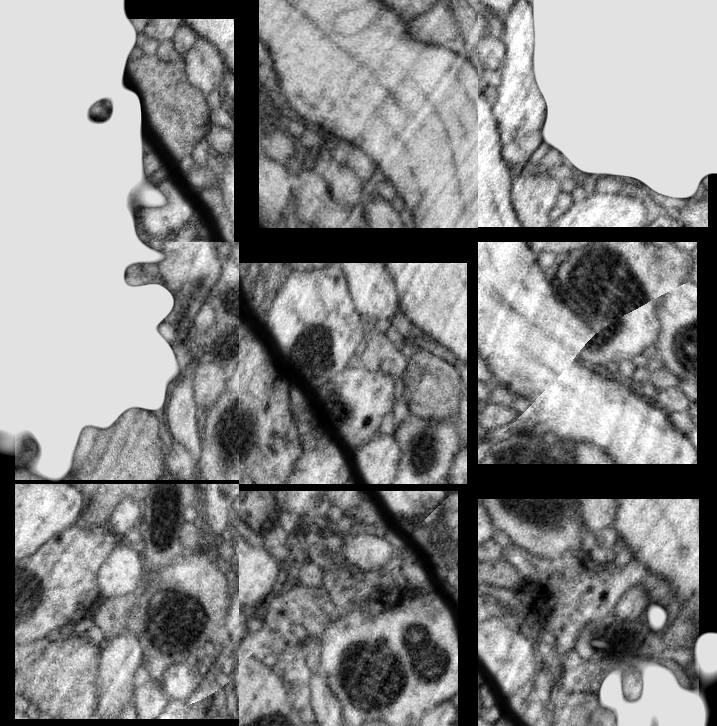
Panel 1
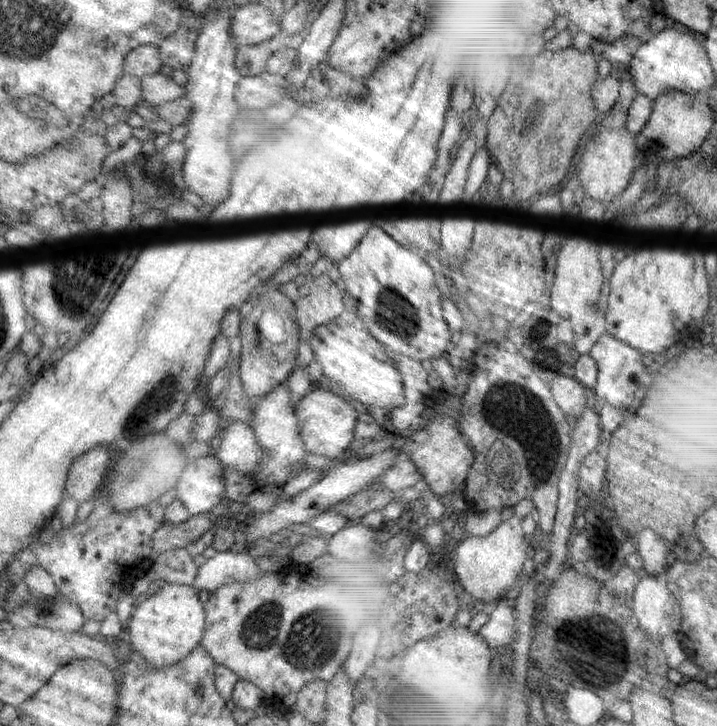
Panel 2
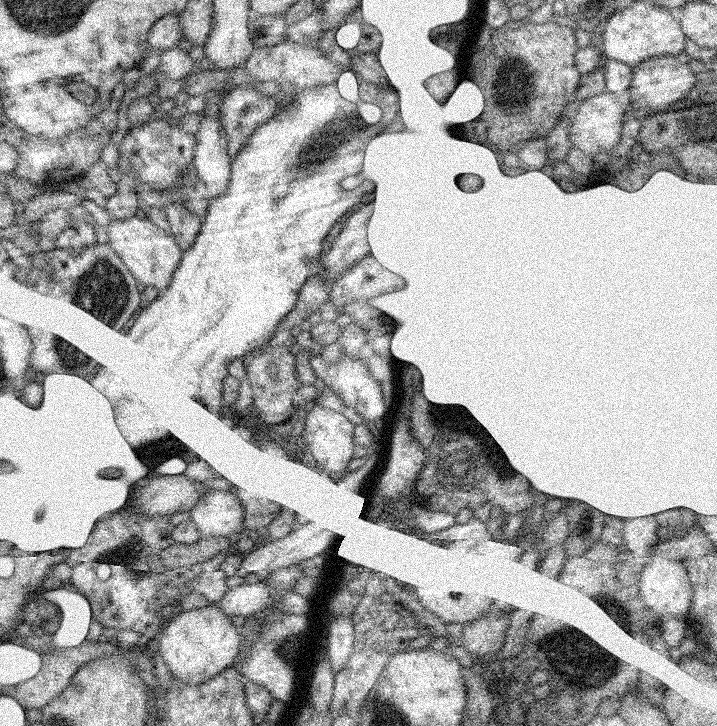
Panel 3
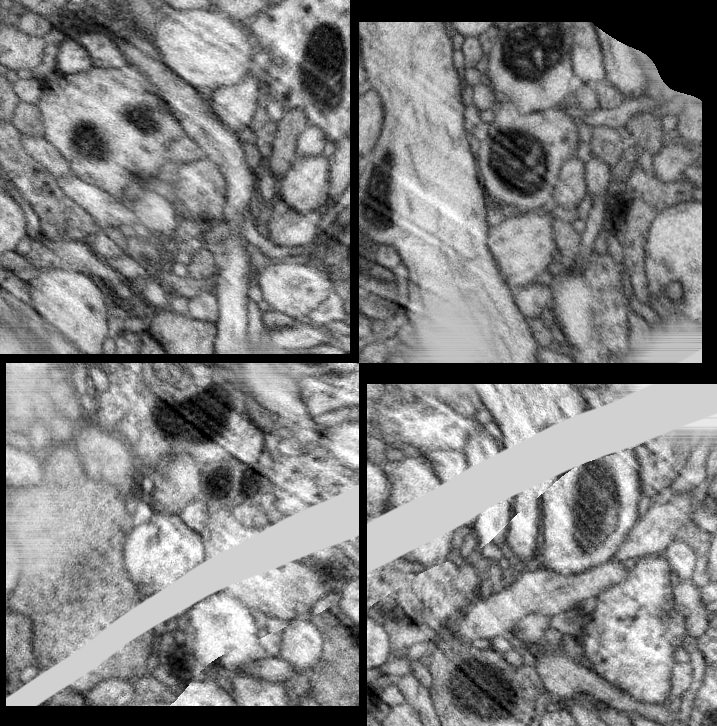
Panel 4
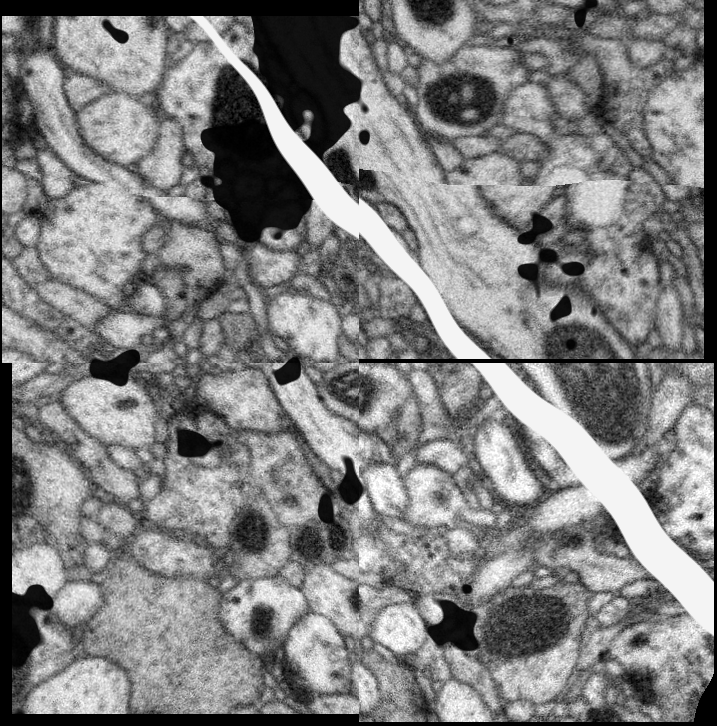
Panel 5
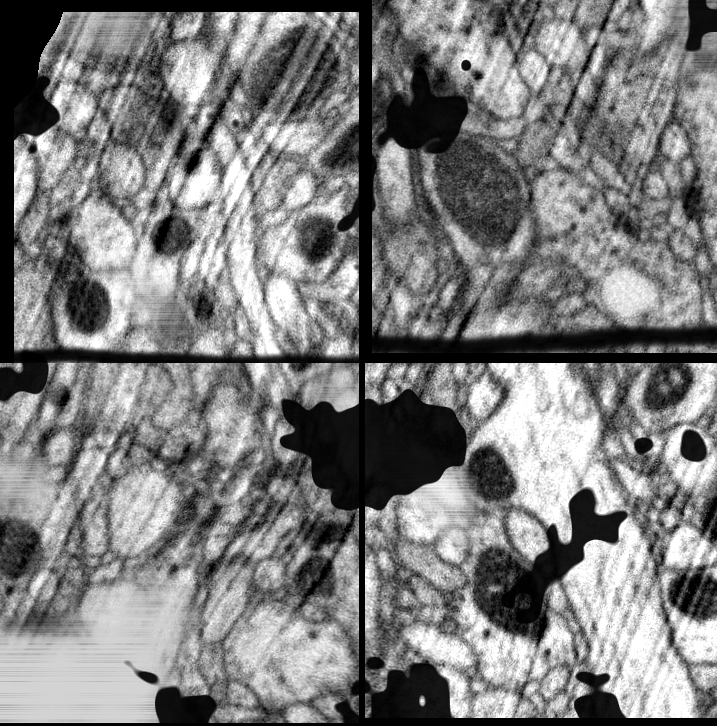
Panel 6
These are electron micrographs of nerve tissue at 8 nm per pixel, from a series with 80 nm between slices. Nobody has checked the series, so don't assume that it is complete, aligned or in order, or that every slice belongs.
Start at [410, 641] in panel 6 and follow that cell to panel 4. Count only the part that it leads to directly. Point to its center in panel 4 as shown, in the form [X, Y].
[234, 107]

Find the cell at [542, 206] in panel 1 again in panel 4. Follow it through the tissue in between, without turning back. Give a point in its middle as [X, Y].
[527, 304]

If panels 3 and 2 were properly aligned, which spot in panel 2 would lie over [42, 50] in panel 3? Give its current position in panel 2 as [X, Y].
[17, 75]

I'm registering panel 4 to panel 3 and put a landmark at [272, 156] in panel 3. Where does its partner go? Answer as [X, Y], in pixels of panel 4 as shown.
[621, 462]

